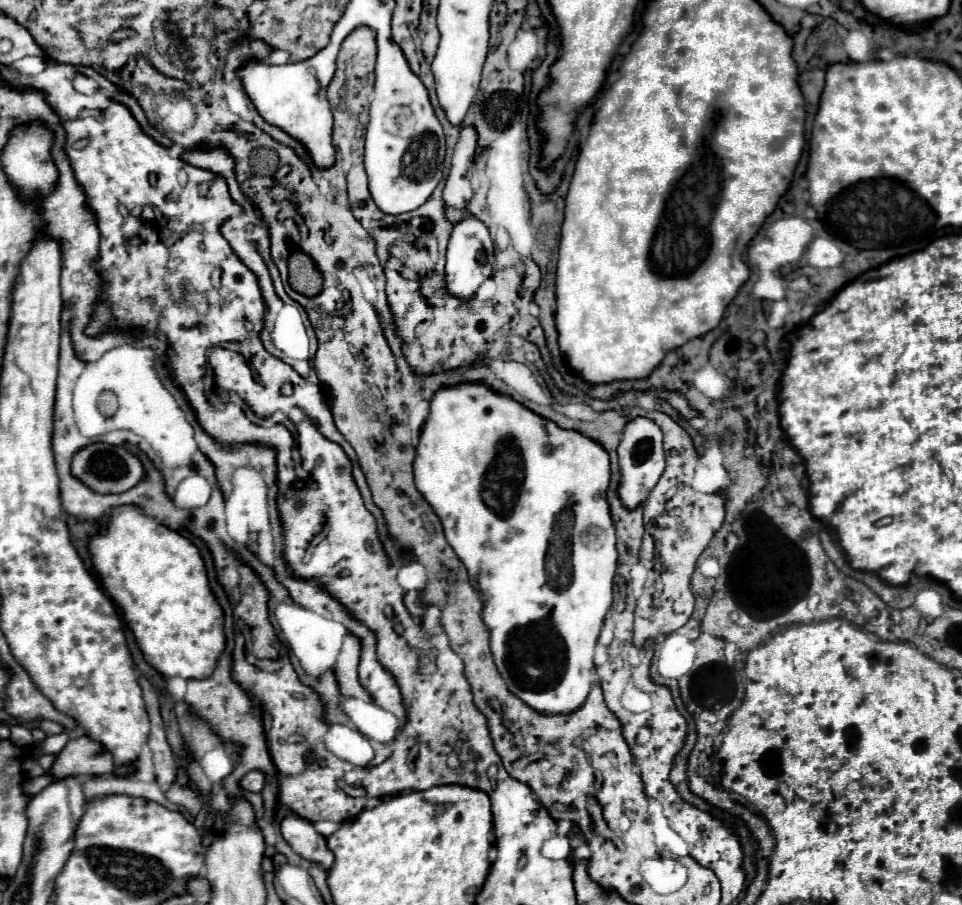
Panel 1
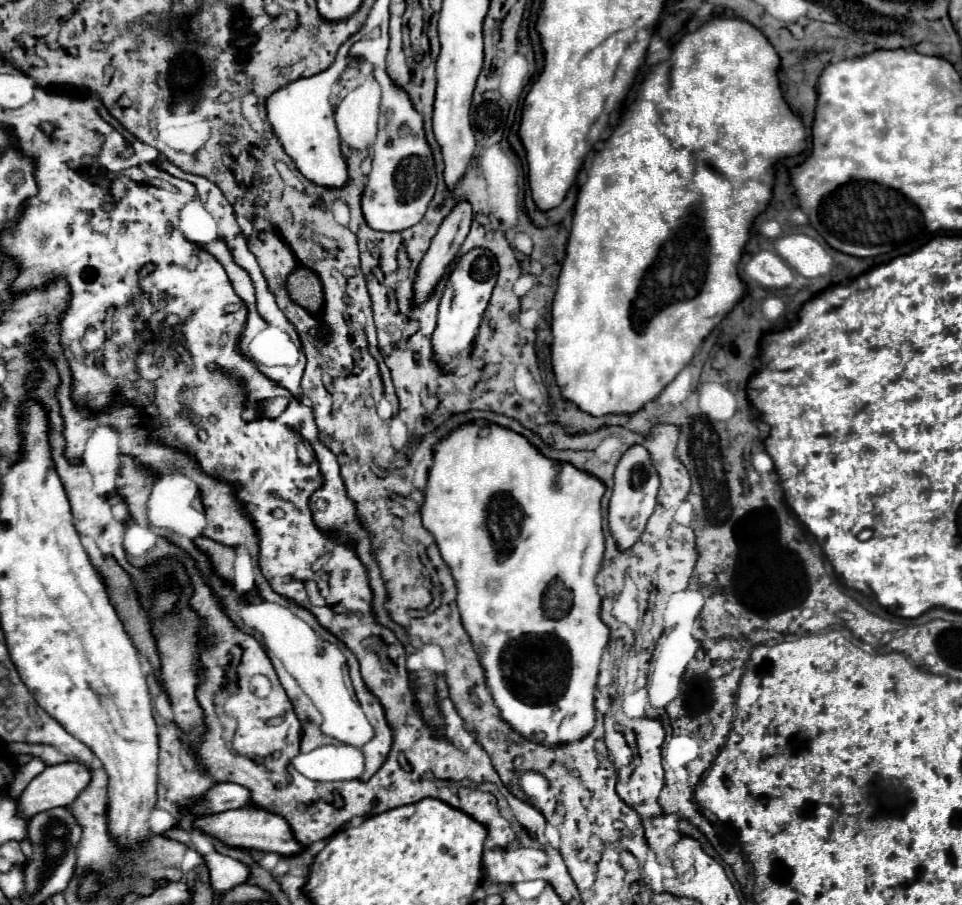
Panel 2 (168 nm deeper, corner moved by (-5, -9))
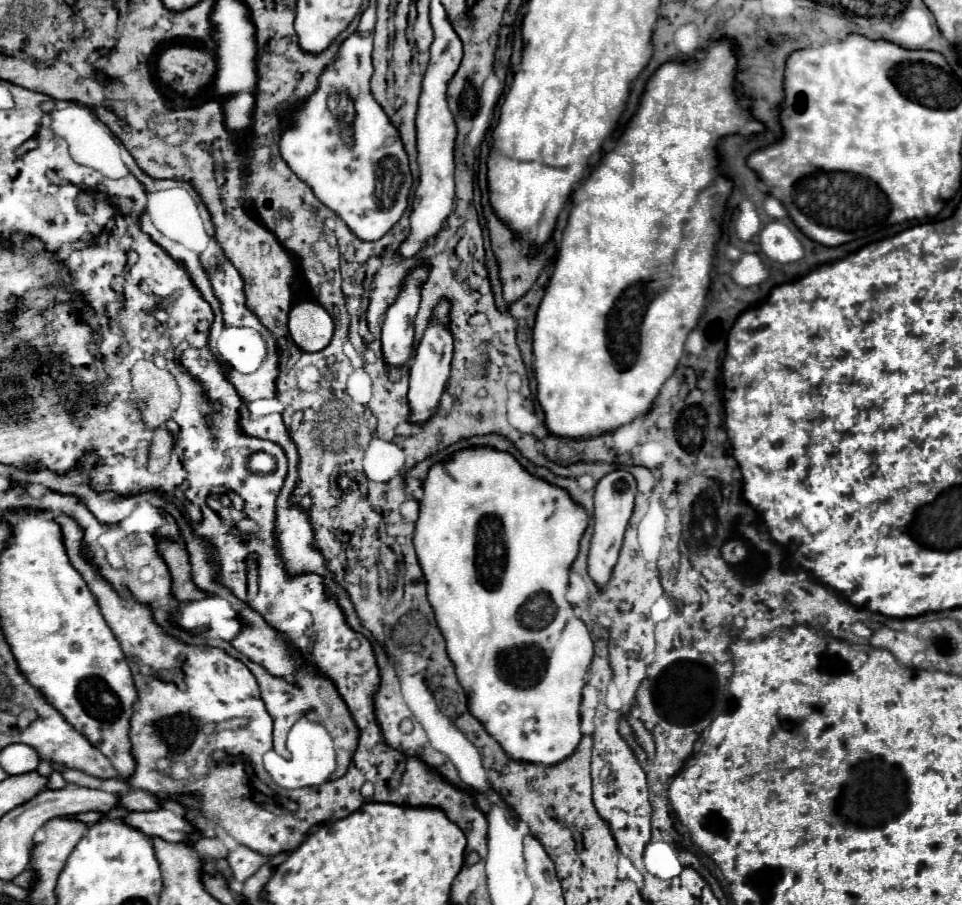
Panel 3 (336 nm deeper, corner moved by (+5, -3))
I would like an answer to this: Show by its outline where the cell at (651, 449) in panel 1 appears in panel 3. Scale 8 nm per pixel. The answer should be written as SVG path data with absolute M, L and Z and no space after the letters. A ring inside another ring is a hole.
M614 470L606 474L598 484L596 484L596 494L594 494L594 536L590 544L590 554L588 554L588 574L592 580L602 588L612 574L614 564L618 562L618 554L624 542L624 532L628 526L628 520L634 512L634 498L638 492L636 478L628 470Z

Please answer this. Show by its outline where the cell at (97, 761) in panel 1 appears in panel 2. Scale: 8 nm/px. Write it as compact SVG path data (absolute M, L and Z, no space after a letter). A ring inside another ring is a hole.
M78 762L46 766L44 772L40 772L20 792L16 800L16 814L30 820L44 810L68 806L88 786L90 778L90 770Z

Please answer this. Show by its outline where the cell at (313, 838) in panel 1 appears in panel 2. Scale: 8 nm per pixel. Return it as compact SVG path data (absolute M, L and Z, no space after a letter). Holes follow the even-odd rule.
M238 808L238 810L226 810L220 814L208 814L200 816L192 822L200 832L224 842L226 846L236 848L248 848L248 850L260 850L260 852L276 852L280 856L292 856L302 852L302 846L294 840L288 822L282 816L270 814L260 808Z

